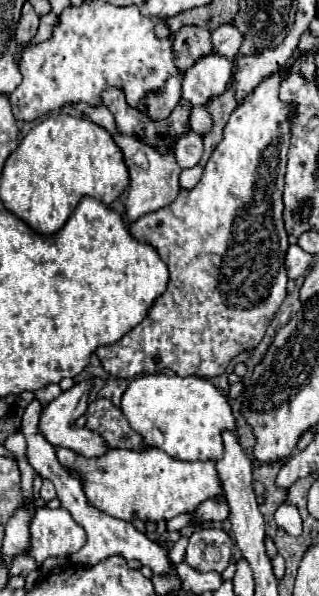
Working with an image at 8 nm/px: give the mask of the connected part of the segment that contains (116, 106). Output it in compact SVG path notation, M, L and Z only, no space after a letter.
M106 89L106 93L102 93L102 103L110 109L110 113L114 115L114 121L116 121L116 129L118 133L122 135L130 135L146 145L150 145L152 149L160 151L160 153L170 153L174 151L174 145L176 145L176 139L186 135L190 131L190 125L188 125L188 119L190 119L190 109L192 105L186 101L186 99L180 99L180 103L174 107L174 111L170 113L170 117L162 119L162 121L154 121L150 117L146 117L146 113L138 111L138 109L130 109L130 105L126 105L126 97L122 93L122 89Z

